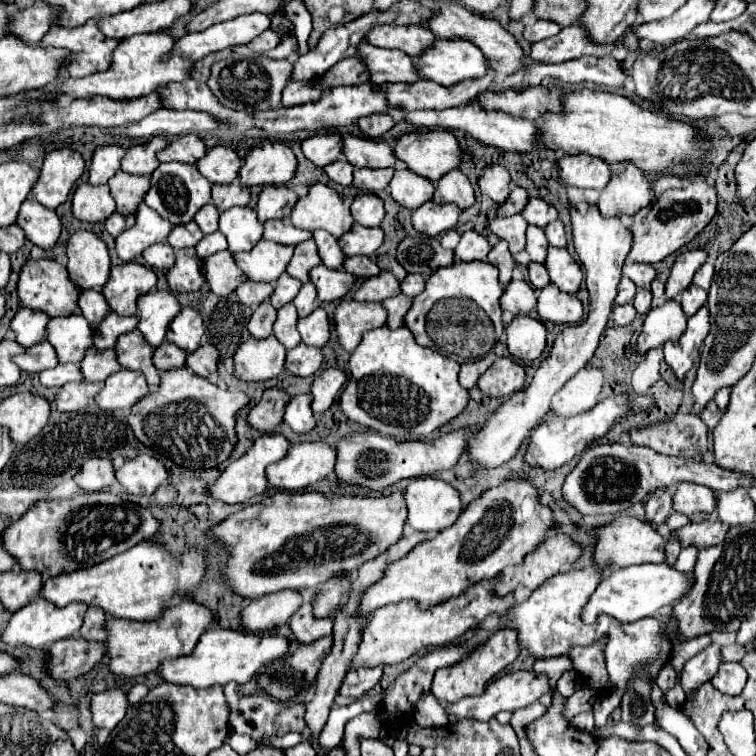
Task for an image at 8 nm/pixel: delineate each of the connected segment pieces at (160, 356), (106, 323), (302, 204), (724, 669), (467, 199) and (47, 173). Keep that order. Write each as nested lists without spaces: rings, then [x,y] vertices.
[[[163,341],[163,345],[159,345],[153,353],[153,365],[159,371],[167,371],[167,369],[183,367],[185,357],[187,357],[187,353],[183,353],[183,349],[179,349],[177,345],[171,345],[169,341]]]
[[[113,311],[107,313],[107,317],[97,325],[95,335],[95,349],[113,349],[115,341],[121,333],[129,333],[137,327],[137,317],[121,317]]]
[[[325,183],[309,185],[309,193],[295,201],[289,221],[305,231],[325,229],[333,237],[341,237],[353,225],[353,217],[341,195]]]
[[[723,663],[711,679],[711,685],[725,695],[739,695],[745,683],[747,671],[741,667],[741,663]]]
[[[453,169],[451,173],[445,173],[445,177],[441,177],[435,183],[433,201],[439,203],[439,205],[443,205],[443,203],[455,203],[461,209],[471,207],[475,203],[471,181],[459,169]]]
[[[71,147],[49,151],[43,159],[39,179],[31,189],[31,197],[49,209],[57,209],[67,199],[73,183],[83,175],[83,171],[85,161],[79,151]]]

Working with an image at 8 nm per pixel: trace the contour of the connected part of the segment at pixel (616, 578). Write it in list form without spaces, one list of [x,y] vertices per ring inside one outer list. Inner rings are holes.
[[[641,563],[641,565],[629,565],[623,569],[613,571],[609,577],[601,581],[601,585],[595,589],[591,595],[589,603],[583,609],[583,621],[593,623],[597,615],[605,613],[615,617],[621,623],[631,623],[649,615],[659,613],[661,607],[665,605],[675,605],[681,601],[693,585],[693,575],[691,573],[681,573],[669,563]]]

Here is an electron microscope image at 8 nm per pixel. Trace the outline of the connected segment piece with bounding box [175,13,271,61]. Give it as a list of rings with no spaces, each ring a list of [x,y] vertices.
[[[249,13],[231,21],[215,23],[205,31],[187,33],[175,45],[175,53],[191,61],[199,61],[207,53],[227,49],[231,45],[245,45],[271,27],[271,17],[265,13]]]

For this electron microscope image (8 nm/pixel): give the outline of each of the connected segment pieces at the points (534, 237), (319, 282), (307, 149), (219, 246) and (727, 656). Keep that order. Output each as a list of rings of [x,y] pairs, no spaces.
[[[529,225],[527,227],[527,253],[531,255],[531,261],[543,263],[545,257],[547,257],[547,247],[549,245],[547,245],[543,229],[539,229],[535,225]]]
[[[317,265],[311,269],[311,283],[317,287],[317,299],[319,301],[337,301],[355,283],[355,275],[343,271],[343,269],[329,269],[325,265]]]
[[[331,131],[331,133],[317,133],[307,137],[303,143],[303,153],[305,157],[315,163],[317,167],[325,167],[331,161],[337,161],[343,157],[341,153],[341,135]]]
[[[215,231],[211,235],[205,235],[197,245],[195,245],[195,251],[201,259],[213,255],[213,253],[219,253],[219,251],[225,251],[227,249],[227,241],[223,237],[223,233]]]
[[[727,645],[721,649],[721,657],[723,661],[741,661],[743,659],[743,653],[747,653],[747,647],[743,645]]]

